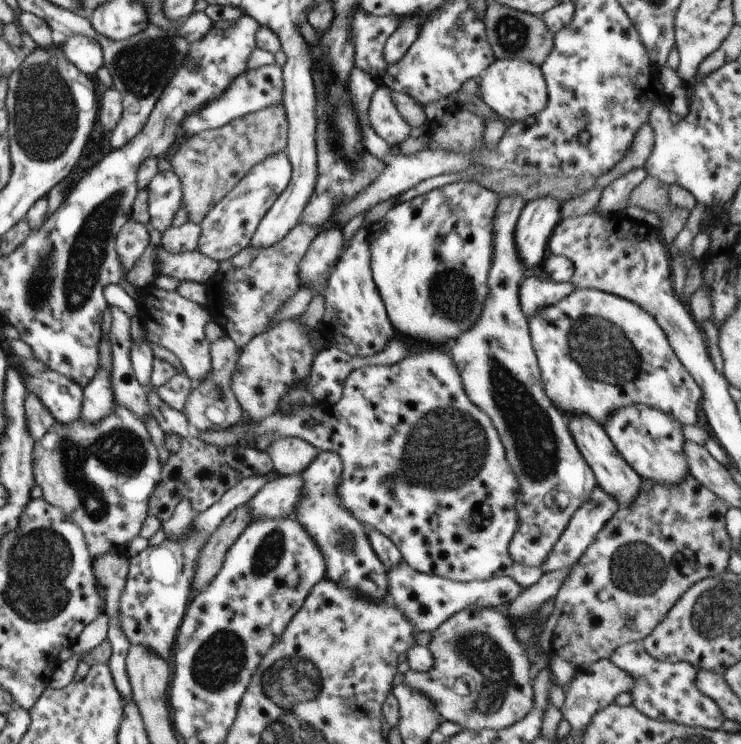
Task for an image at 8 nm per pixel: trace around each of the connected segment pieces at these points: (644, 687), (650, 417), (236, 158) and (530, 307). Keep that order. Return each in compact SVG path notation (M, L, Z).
M640 641L619 647L610 660L617 668L635 678L635 686L630 694L633 706L641 714L653 720L669 721L688 727L722 728L724 716L708 696L696 689L695 679L698 671L688 662L668 663L655 660L646 652Z
M629 405L619 407L603 421L604 431L618 453L642 479L661 484L679 484L686 475L690 475L683 454L682 424L669 415L645 405Z
M278 103L225 126L207 129L181 139L168 157L173 172L181 183L181 203L188 212L189 221L200 225L208 212L231 192L257 163L272 154L285 151L288 132L285 109L282 103Z
M538 271L532 276L526 275L519 289L519 302L524 315L535 314L538 310L563 300L576 288L572 282L555 282Z

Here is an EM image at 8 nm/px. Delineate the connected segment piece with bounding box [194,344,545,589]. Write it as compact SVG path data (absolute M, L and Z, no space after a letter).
M440 344L440 348L410 354L393 366L371 365L350 372L338 403L297 407L290 413L277 410L260 423L246 420L222 431L194 435L220 449L243 443L242 437L246 433L255 438L260 435L300 437L318 450L334 452L343 463L336 488L340 503L362 525L384 534L413 570L461 582L511 577L528 589L545 573L540 566L533 568L517 564L508 553L519 526L516 500L520 484L508 463L505 447L492 420L468 399L460 372L447 348Z

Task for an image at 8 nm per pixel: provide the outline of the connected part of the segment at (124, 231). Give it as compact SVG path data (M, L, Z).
M131 218L119 229L115 239L115 250L125 276L148 248L150 238L146 226Z

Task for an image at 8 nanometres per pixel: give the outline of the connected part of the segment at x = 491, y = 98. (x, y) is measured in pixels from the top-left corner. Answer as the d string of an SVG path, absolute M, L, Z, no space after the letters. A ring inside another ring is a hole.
M496 59L485 69L479 80L482 100L505 120L524 121L541 112L548 104L547 83L537 65L511 59Z

